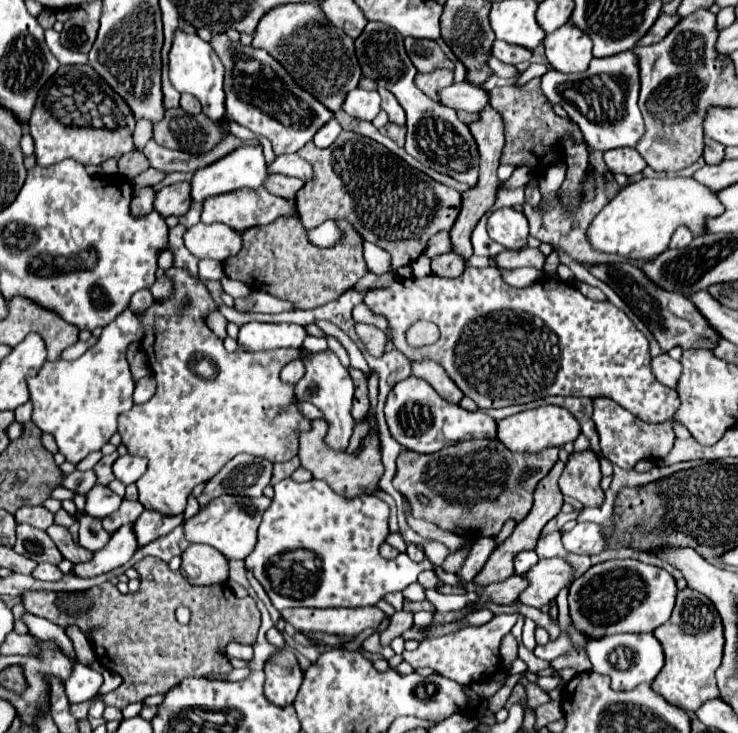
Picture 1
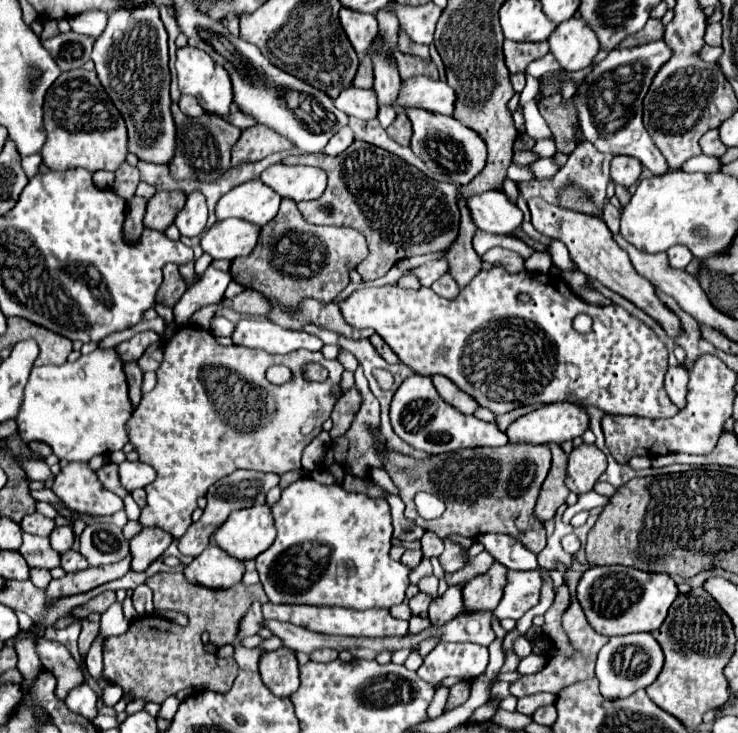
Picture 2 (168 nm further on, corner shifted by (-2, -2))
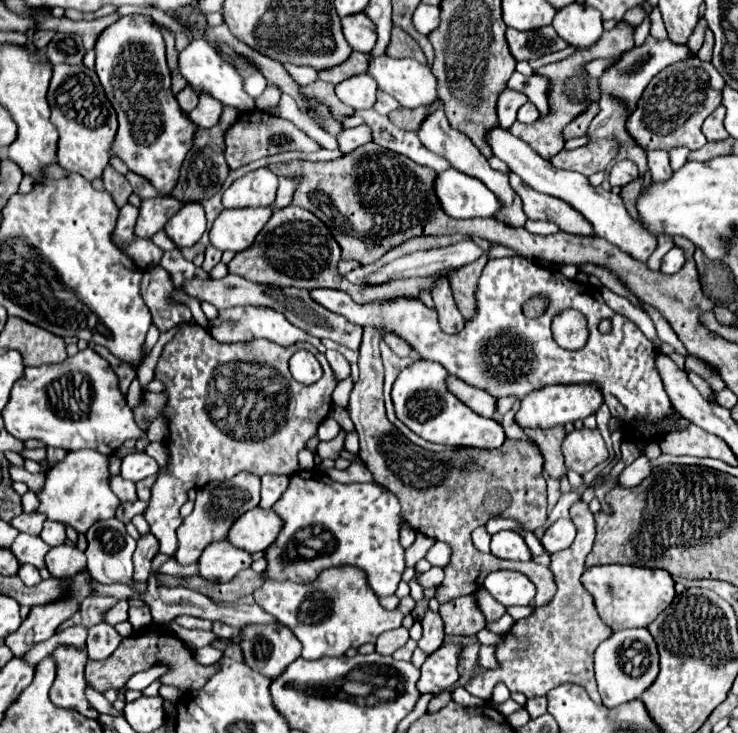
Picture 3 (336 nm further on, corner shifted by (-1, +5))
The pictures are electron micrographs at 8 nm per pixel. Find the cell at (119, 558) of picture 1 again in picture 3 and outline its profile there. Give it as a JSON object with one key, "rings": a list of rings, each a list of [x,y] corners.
{"rings":[[[86,571],[72,577],[72,589],[70,595],[62,601],[32,607],[30,615],[22,621],[20,629],[4,639],[4,643],[10,647],[14,655],[28,653],[36,643],[50,639],[56,633],[56,627],[72,617],[84,597],[90,595],[90,575]]]}

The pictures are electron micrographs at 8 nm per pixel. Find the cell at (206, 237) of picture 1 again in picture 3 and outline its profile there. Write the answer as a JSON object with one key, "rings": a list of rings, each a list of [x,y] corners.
{"rings":[[[272,207],[224,209],[210,229],[210,243],[220,251],[244,251],[254,243],[270,215]]]}

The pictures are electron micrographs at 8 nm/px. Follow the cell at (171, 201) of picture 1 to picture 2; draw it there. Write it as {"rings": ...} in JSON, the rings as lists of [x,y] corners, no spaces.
{"rings":[[[155,192],[155,196],[147,204],[145,226],[155,230],[165,230],[173,224],[177,212],[185,206],[187,196],[183,192]]]}

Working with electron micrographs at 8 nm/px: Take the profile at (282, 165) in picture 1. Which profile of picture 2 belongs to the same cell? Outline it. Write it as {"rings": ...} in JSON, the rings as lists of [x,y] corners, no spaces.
{"rings":[[[277,162],[261,172],[259,180],[277,194],[289,196],[297,202],[315,200],[325,192],[325,172],[315,166],[287,166]]]}

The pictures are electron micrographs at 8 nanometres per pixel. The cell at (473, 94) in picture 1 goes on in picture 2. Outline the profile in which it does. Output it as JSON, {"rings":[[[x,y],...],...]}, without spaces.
{"rings":[[[417,76],[401,82],[401,92],[397,98],[399,106],[417,106],[439,114],[453,114],[457,102],[457,92],[443,80],[431,80]]]}

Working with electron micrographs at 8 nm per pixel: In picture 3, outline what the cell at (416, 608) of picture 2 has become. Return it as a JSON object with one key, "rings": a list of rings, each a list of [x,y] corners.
{"rings":[[[432,567],[430,571],[422,573],[422,577],[420,577],[420,585],[422,585],[424,589],[428,589],[428,587],[436,587],[436,585],[442,583],[442,579],[444,579],[444,569],[440,569],[440,567]]]}

